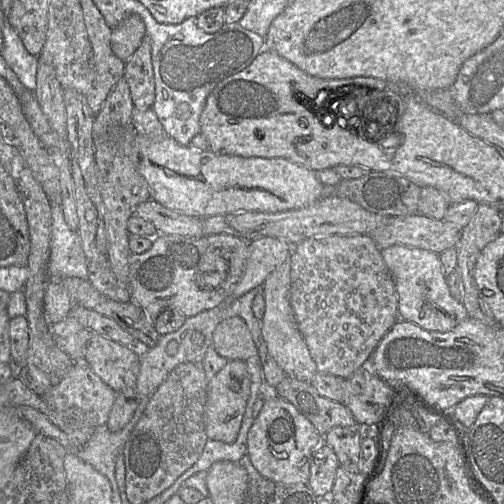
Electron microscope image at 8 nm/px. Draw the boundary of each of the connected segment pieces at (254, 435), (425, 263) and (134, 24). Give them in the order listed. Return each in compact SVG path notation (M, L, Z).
M264 373L260 393L264 393L265 403L258 416L254 419L247 437L247 454L253 466L263 477L280 484L308 484L310 476L309 458L322 437L307 418L290 402L280 398L276 394L275 388L269 387L264 380Z
M392 245L381 250L381 256L395 281L400 319L413 322L425 330L447 332L469 318L463 303L450 294L439 254L420 248Z
M132 14L126 17L117 28L112 30L110 42L113 53L127 62L141 46L145 35L146 26L139 15Z

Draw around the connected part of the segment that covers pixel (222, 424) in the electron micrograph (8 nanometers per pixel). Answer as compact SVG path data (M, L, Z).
M229 360L209 381L205 403L205 429L208 439L228 444L236 440L246 410L250 386L246 362L242 360Z

